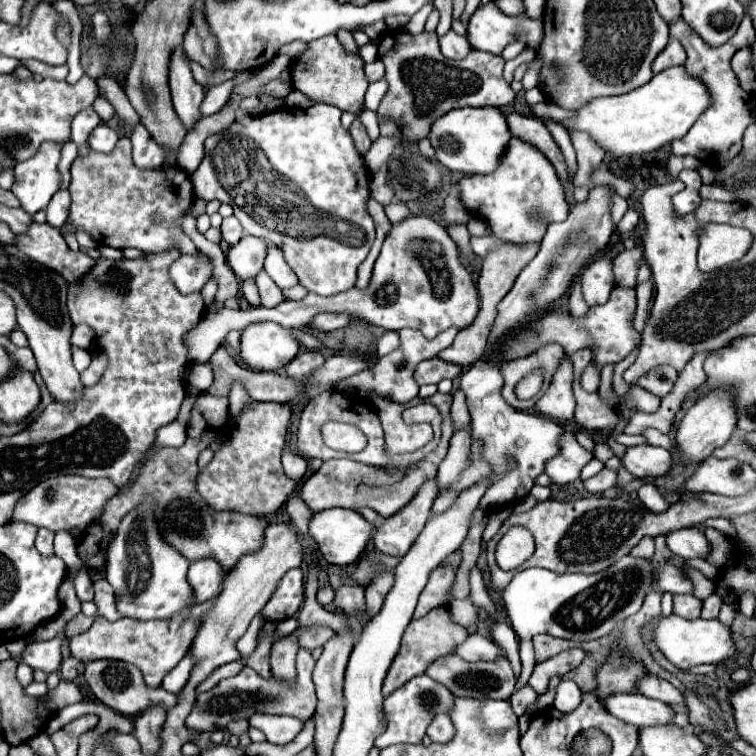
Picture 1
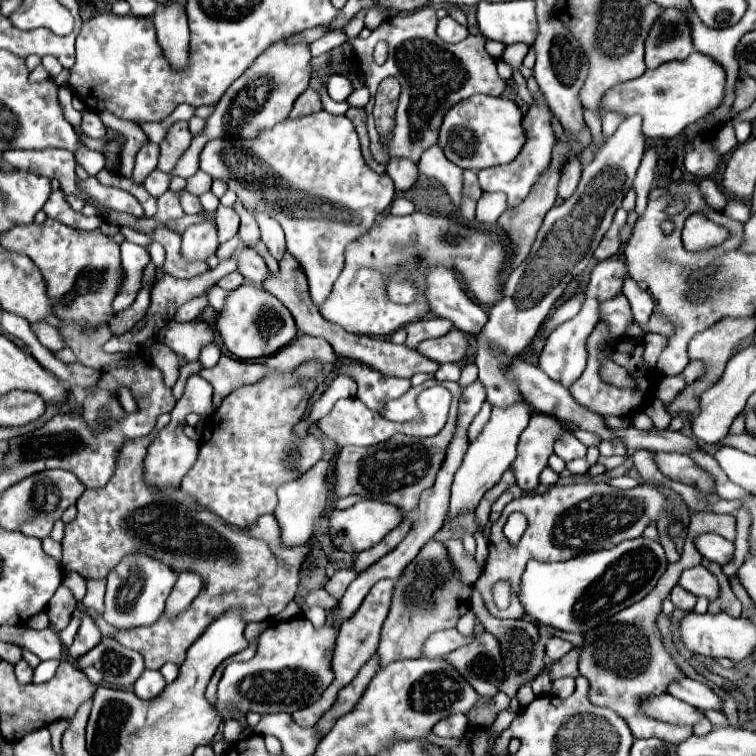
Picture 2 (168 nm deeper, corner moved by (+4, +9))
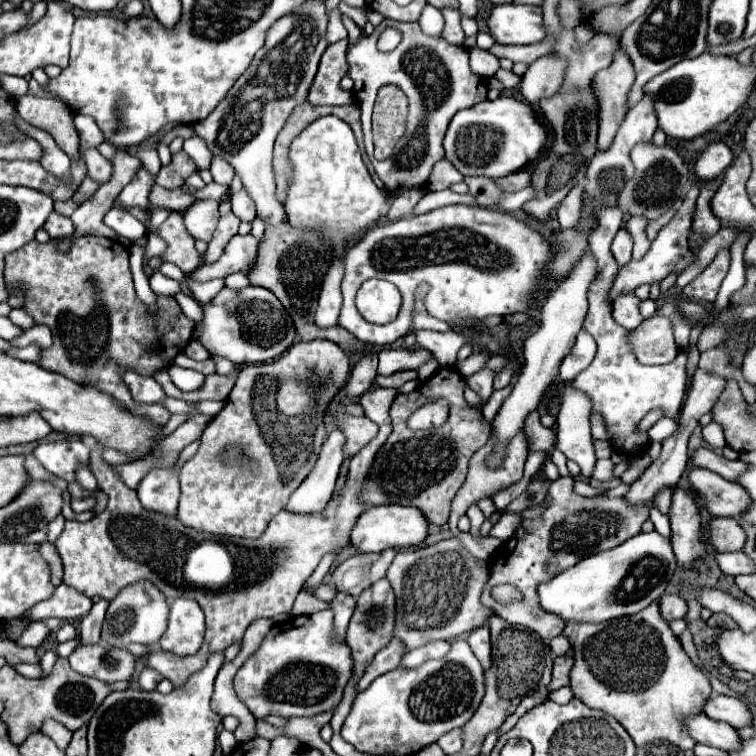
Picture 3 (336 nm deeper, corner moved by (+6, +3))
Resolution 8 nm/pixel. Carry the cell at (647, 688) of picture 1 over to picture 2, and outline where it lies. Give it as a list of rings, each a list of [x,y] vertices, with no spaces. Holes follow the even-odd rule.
[[[690,678],[674,680],[672,684],[668,684],[668,694],[672,694],[674,698],[680,698],[682,702],[692,704],[694,708],[720,710],[720,698],[708,686]]]

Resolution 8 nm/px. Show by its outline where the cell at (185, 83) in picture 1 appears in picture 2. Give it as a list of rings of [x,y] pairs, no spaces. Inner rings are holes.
[[[178,4],[158,6],[154,14],[154,26],[158,44],[162,46],[172,70],[186,70],[190,54],[190,30],[184,8]]]

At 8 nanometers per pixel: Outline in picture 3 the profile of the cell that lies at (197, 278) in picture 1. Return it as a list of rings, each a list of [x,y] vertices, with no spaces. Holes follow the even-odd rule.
[[[196,200],[186,212],[184,212],[184,224],[186,230],[196,240],[210,242],[212,232],[216,228],[216,222],[220,218],[218,214],[218,200]]]

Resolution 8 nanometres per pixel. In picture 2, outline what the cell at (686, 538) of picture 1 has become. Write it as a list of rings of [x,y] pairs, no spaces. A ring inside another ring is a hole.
[[[700,534],[694,538],[694,544],[696,544],[696,550],[712,560],[712,562],[718,562],[718,564],[726,564],[732,554],[734,554],[734,544],[730,544],[728,540],[724,540],[722,536],[716,536],[716,534]]]

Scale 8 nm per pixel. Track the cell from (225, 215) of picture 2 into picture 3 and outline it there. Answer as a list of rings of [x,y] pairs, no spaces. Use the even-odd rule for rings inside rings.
[[[230,200],[220,202],[220,222],[218,222],[214,236],[208,244],[208,250],[204,254],[204,264],[214,264],[222,256],[222,250],[228,244],[228,240],[234,234],[238,234],[238,226],[240,226],[240,218],[236,214],[232,214]]]

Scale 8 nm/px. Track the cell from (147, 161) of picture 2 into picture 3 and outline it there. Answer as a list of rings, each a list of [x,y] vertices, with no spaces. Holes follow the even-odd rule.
[[[146,168],[138,170],[134,180],[118,196],[118,204],[126,210],[140,208],[140,210],[148,212],[148,194],[150,194],[152,184],[154,184],[154,176]]]

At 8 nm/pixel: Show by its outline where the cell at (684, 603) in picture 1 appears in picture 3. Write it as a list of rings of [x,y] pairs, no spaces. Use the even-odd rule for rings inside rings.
[[[664,594],[660,598],[660,614],[662,614],[662,618],[666,622],[684,618],[686,612],[688,612],[688,606],[686,606],[686,602],[678,594]]]

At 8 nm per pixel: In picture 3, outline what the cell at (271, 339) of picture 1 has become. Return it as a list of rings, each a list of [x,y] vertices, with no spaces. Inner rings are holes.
[[[246,286],[240,290],[222,288],[212,302],[202,306],[202,312],[202,322],[196,326],[196,340],[212,356],[222,356],[238,366],[272,360],[288,350],[296,338],[296,330],[286,316],[286,308],[262,286]]]

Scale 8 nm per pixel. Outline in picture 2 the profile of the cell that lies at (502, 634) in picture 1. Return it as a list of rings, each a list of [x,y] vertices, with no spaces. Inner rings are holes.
[[[480,530],[474,534],[474,538],[476,538],[476,564],[480,566],[480,570],[484,570],[484,564],[488,560],[488,542]]]

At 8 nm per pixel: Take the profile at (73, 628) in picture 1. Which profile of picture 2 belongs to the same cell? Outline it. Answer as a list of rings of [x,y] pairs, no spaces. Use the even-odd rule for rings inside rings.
[[[72,616],[72,618],[70,618],[70,624],[60,632],[60,642],[62,642],[64,646],[70,646],[70,644],[72,644],[72,640],[74,640],[74,636],[76,636],[76,632],[78,632],[78,626],[80,626],[80,618],[78,618],[78,616]]]

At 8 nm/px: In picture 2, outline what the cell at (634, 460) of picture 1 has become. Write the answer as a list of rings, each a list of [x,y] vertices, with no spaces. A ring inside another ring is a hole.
[[[654,452],[654,462],[658,470],[676,482],[690,484],[700,488],[702,492],[714,492],[712,476],[708,476],[704,470],[700,470],[686,454],[678,452]]]

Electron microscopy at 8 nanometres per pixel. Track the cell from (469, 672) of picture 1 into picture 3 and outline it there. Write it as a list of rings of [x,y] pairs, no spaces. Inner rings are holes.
[[[480,626],[478,630],[470,632],[468,644],[470,644],[474,656],[482,662],[482,668],[488,670],[490,664],[492,664],[492,658],[490,658],[490,630],[488,630],[488,626]]]

